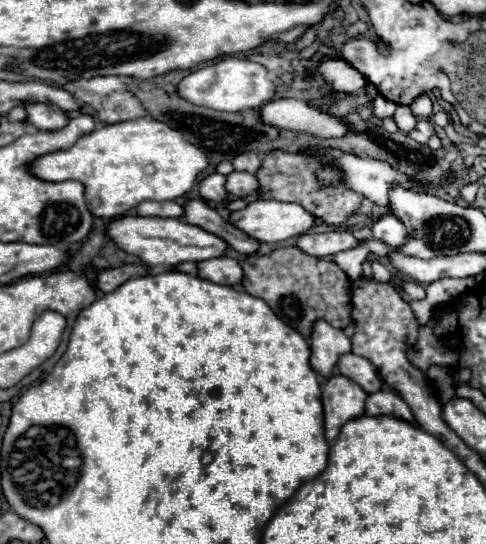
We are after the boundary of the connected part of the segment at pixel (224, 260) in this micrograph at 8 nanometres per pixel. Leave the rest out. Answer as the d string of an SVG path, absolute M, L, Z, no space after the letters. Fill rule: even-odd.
M220 256L212 260L204 260L198 264L198 276L204 280L210 280L214 284L226 284L226 286L240 286L242 282L242 268L234 258Z

